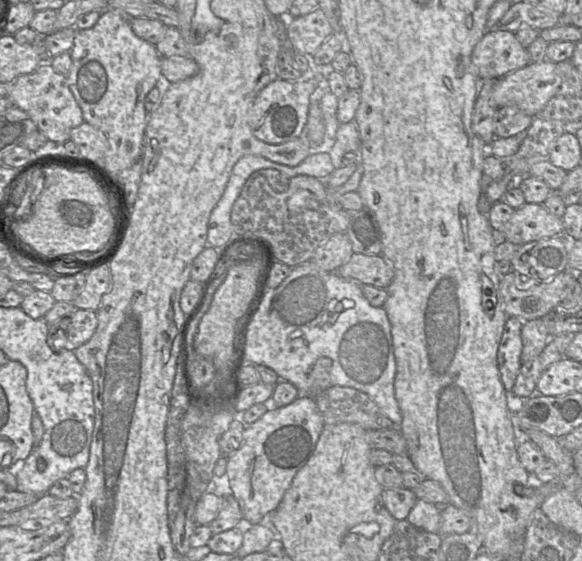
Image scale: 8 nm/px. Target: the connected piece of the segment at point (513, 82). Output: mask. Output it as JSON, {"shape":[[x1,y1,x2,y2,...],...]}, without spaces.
{"shape":[[548,60,530,63,498,79,492,91,496,107,516,105,528,115,535,116,562,83,556,64]]}

